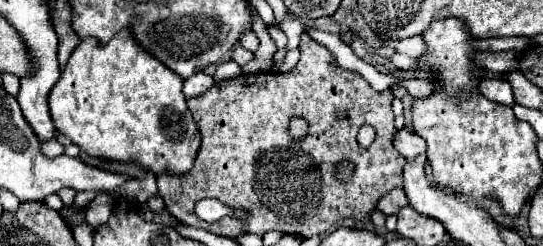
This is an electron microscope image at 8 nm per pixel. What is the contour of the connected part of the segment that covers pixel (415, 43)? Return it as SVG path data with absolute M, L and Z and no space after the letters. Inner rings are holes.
M377 35L377 41L379 41L383 47L391 47L391 49L395 49L397 53L405 53L405 55L409 55L409 57L413 57L413 59L417 59L417 57L421 57L421 55L425 53L425 43L423 43L423 39L421 39L419 35L415 35L415 37L411 37L411 39L405 39L405 41L389 41L389 39L381 39L381 37Z

